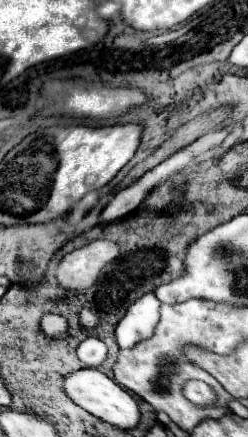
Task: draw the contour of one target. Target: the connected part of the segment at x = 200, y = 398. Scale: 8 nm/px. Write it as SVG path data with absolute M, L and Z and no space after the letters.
M190 380L186 386L184 386L184 394L190 402L194 404L200 404L200 406L206 406L206 404L212 404L216 400L212 388L206 384L206 382L200 382L200 380Z

